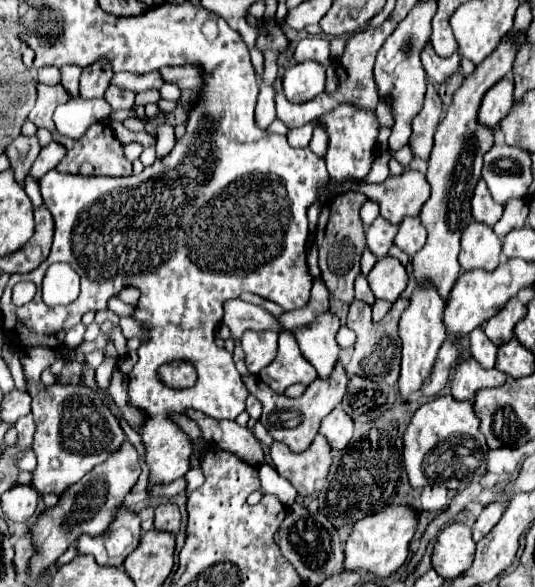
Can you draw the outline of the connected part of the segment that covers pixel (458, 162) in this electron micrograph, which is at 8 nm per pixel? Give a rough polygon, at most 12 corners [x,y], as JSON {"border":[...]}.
{"border":[[503,36],[437,126],[413,256],[417,286],[447,300],[459,236],[497,128],[479,122],[485,92],[519,54]]}

